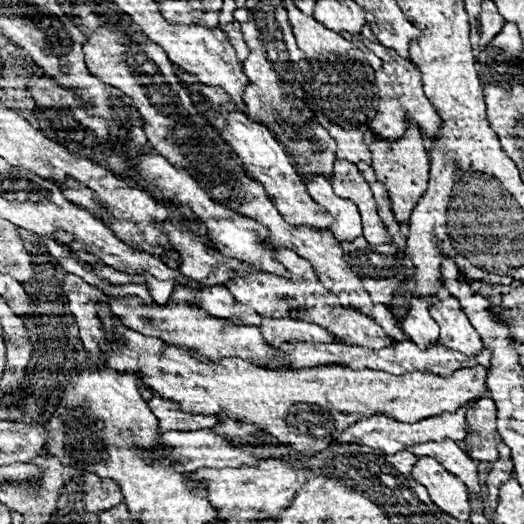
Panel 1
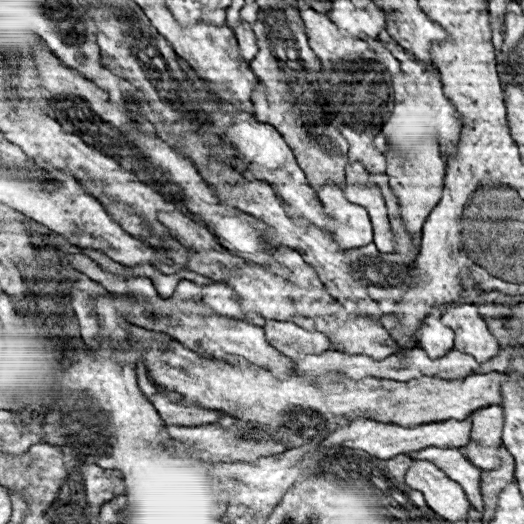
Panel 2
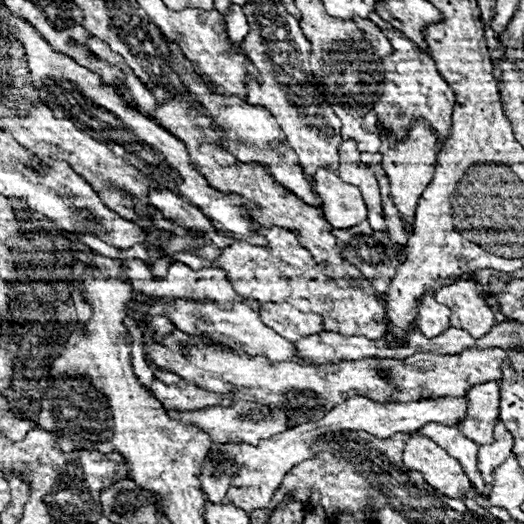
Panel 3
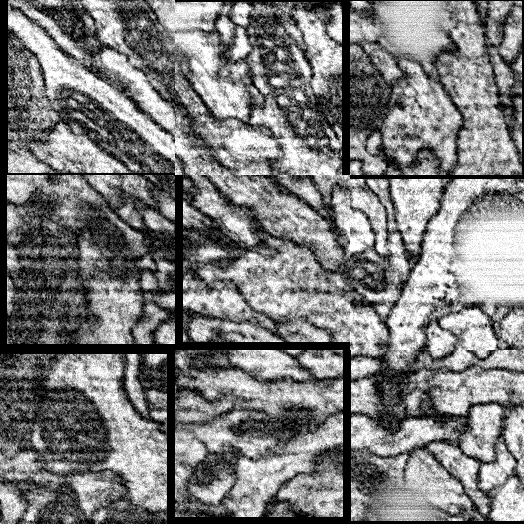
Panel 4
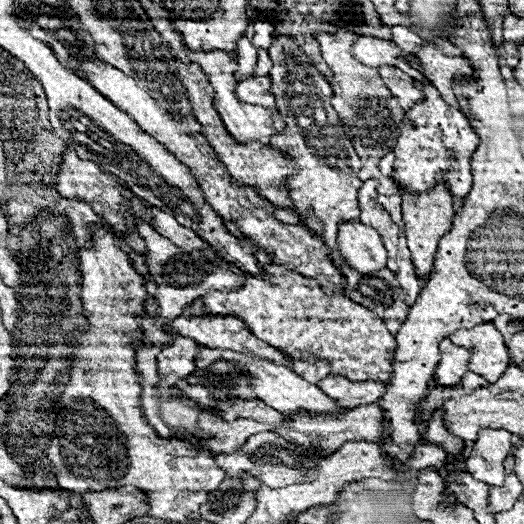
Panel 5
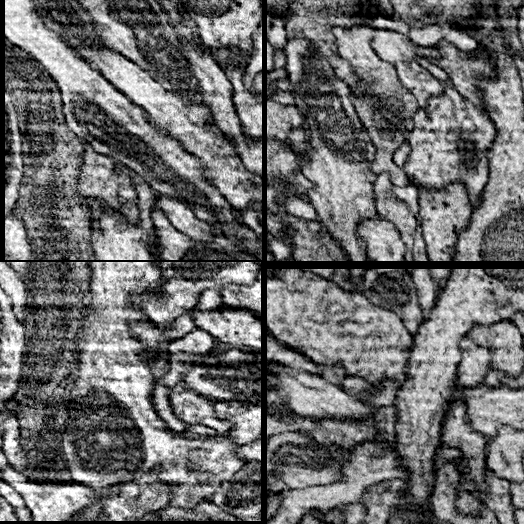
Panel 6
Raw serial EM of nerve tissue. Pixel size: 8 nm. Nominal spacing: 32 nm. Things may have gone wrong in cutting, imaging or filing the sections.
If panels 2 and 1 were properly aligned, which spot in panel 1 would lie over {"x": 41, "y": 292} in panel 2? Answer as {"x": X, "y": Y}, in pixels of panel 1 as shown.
{"x": 39, "y": 295}

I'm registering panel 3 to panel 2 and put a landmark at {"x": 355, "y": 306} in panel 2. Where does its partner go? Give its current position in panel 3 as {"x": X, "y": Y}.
{"x": 350, "y": 285}

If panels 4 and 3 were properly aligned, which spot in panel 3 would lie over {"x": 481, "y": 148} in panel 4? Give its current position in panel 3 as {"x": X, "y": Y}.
{"x": 476, "y": 124}

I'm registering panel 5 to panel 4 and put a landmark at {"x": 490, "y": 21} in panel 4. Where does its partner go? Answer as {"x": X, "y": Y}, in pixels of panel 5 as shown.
{"x": 506, "y": 42}

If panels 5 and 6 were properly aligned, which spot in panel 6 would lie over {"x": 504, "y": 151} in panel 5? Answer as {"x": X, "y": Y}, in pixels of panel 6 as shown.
{"x": 520, "y": 142}

